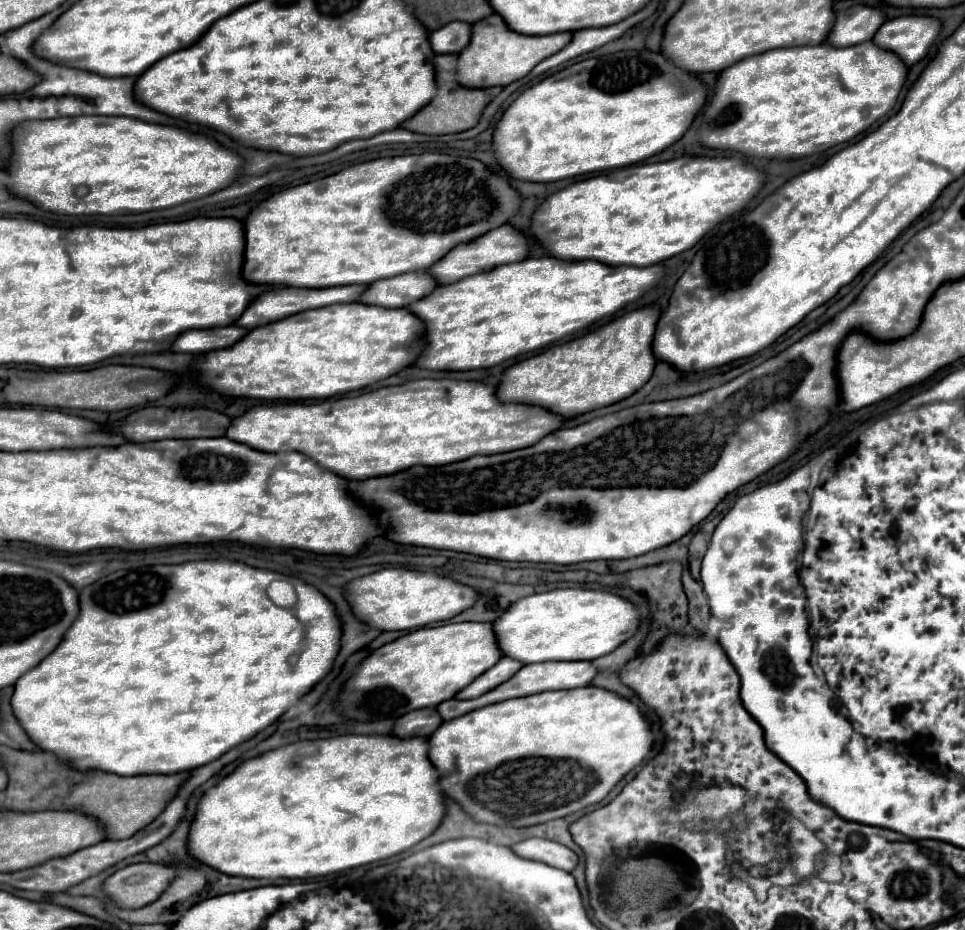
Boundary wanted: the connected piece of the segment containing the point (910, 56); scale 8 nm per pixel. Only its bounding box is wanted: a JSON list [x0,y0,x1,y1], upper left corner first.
[873,15,943,67]

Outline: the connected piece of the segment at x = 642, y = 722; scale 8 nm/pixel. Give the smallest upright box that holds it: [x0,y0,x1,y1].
[429,685,651,827]

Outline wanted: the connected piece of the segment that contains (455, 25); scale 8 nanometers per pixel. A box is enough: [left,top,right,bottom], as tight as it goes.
[429,21,471,53]

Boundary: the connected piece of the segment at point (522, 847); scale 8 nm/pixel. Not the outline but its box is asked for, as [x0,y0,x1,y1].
[513,839,579,871]

